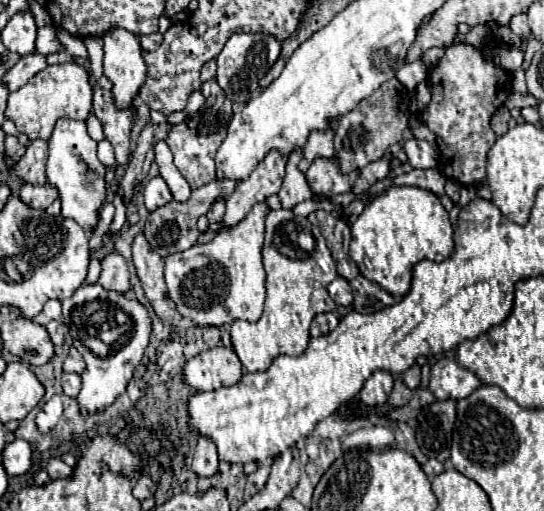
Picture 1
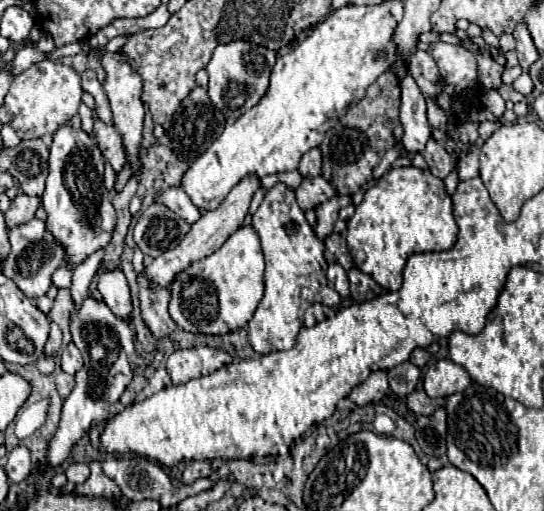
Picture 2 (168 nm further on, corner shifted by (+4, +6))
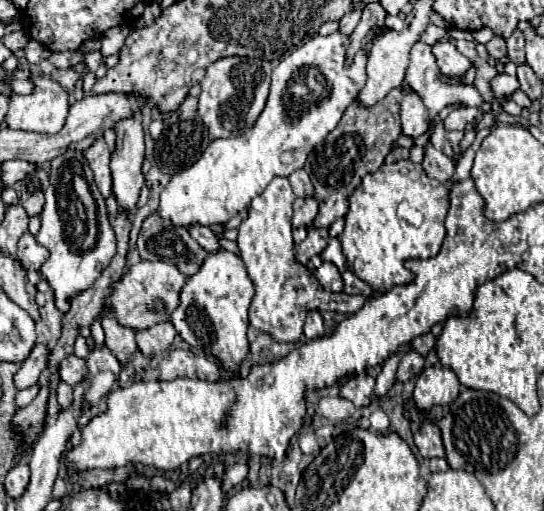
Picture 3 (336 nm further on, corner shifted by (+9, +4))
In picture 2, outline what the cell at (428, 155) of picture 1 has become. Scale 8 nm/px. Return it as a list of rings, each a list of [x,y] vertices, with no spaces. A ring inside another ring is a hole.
[[[407,73],[401,79],[401,125],[405,129],[403,147],[407,153],[423,153],[431,137],[431,125],[425,117],[425,98],[415,79]]]

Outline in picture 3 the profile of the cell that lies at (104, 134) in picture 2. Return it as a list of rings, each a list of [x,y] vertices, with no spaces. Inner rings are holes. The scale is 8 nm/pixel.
[[[104,139],[96,141],[88,151],[84,151],[84,157],[88,159],[92,171],[94,171],[94,181],[102,193],[104,199],[110,197],[112,193],[112,175],[110,175],[110,149],[104,143]]]

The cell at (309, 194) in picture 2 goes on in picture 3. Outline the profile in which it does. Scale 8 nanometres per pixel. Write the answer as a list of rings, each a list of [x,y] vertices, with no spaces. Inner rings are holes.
[[[314,197],[296,199],[294,203],[294,215],[292,215],[292,227],[308,227],[318,213],[318,205]]]

